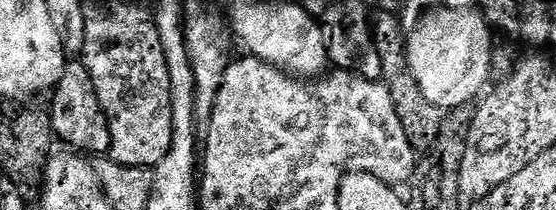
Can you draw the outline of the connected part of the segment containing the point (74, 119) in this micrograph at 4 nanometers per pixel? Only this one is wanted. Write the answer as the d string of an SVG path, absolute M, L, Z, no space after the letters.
M70 60L66 63L64 76L52 91L54 99L48 103L50 111L50 129L54 131L57 141L67 142L71 151L82 156L106 156L110 153L112 132L106 119L104 108L96 96L92 76L86 63L81 60Z

